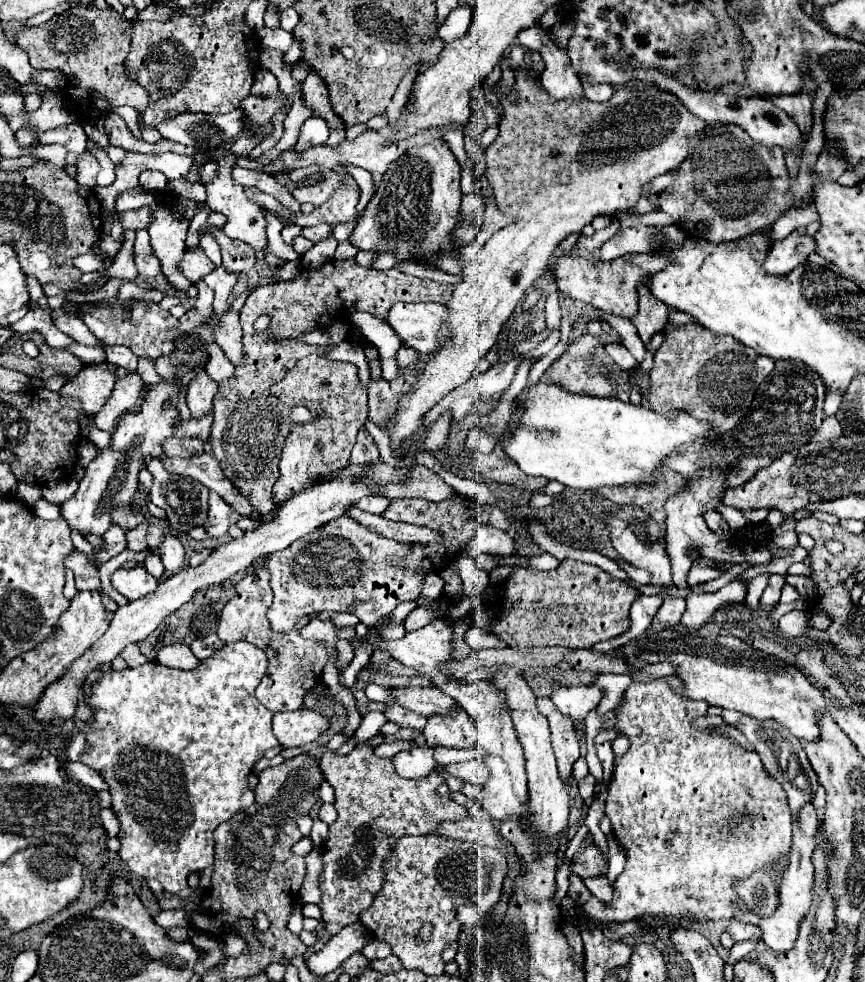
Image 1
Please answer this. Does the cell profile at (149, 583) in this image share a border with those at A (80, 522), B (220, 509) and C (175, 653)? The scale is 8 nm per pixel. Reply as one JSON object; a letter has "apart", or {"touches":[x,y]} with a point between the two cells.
{"A":"apart","B":"apart","C":"apart"}

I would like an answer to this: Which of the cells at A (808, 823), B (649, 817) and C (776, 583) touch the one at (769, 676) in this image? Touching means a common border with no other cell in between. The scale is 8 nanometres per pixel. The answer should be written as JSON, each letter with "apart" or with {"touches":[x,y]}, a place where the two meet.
{"A":"apart","B":{"touches":[695,700]},"C":"apart"}

